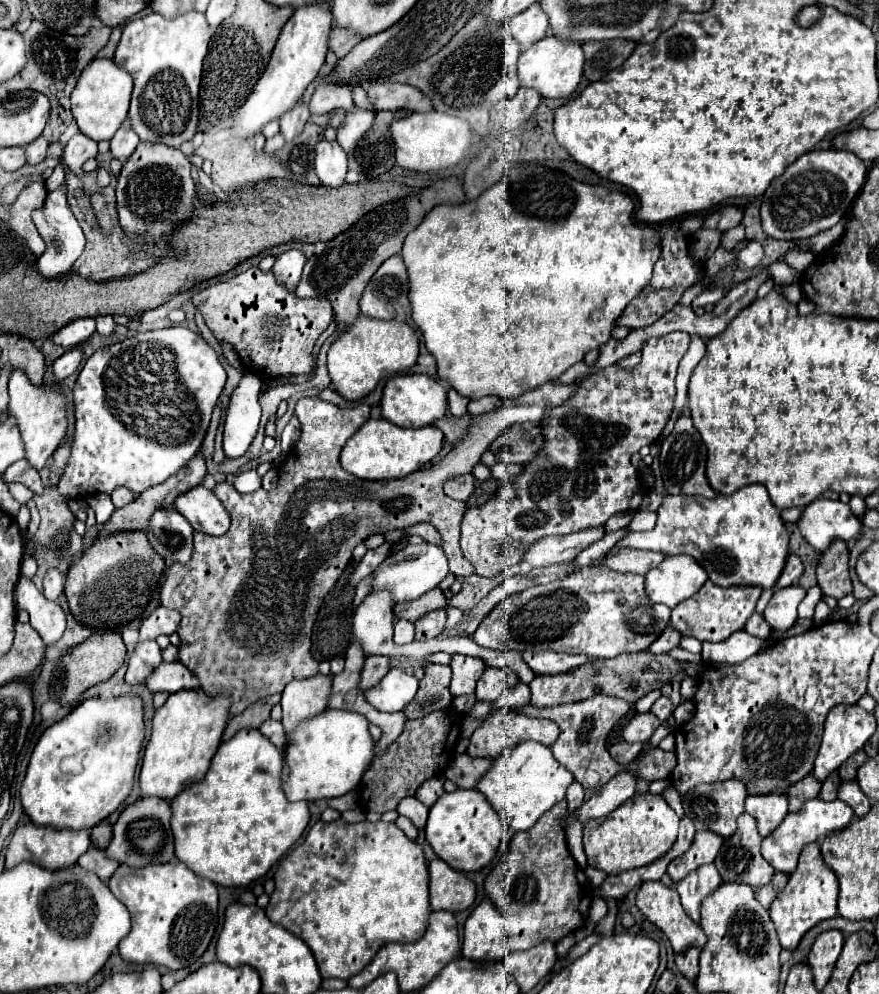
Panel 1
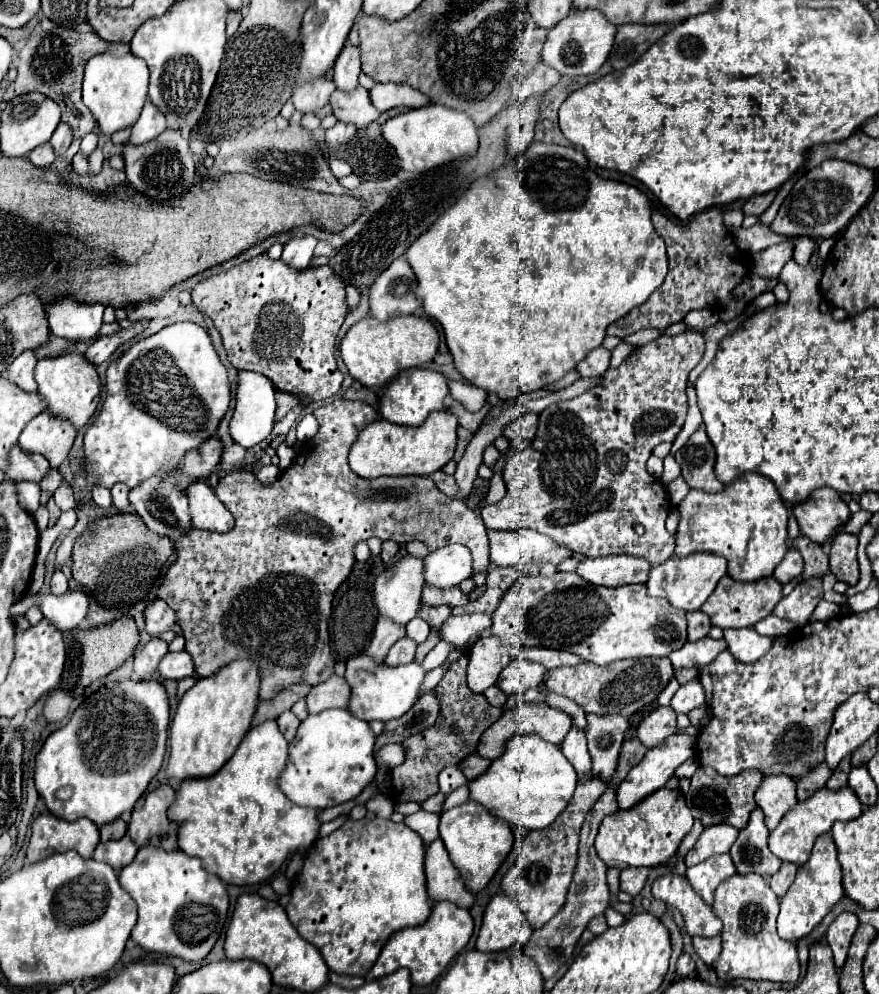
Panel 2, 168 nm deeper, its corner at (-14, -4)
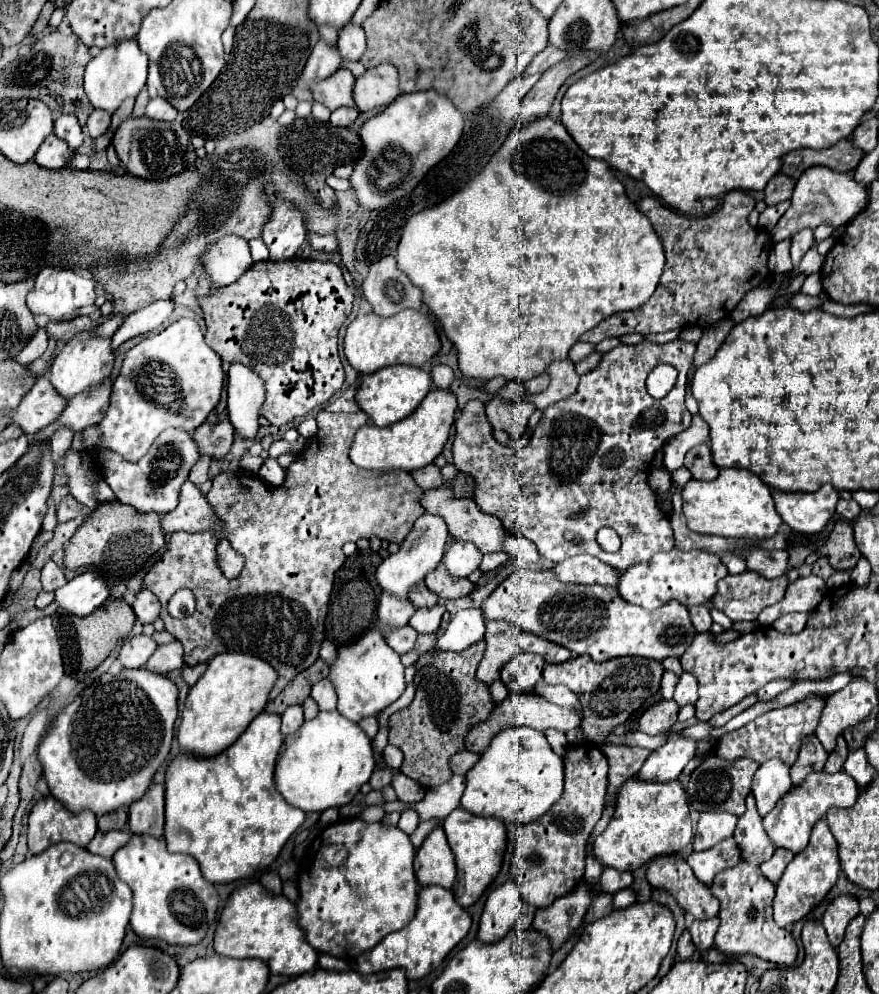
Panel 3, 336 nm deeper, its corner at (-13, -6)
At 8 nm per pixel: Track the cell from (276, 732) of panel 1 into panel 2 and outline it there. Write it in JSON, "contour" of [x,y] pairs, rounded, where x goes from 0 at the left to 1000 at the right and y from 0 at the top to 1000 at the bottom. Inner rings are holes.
{"contour":[[[323,715],[314,725],[316,725],[319,735],[325,739],[325,743],[332,745],[334,739],[337,739],[337,733],[339,733],[339,729],[341,729],[341,723],[339,723],[332,715]]]}

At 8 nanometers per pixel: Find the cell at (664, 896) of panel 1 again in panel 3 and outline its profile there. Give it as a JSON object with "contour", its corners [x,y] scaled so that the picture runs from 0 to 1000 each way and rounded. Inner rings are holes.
{"contour":[[[772,860],[747,862],[736,874],[736,886],[745,894],[761,896],[772,912],[788,925],[809,925],[818,919],[818,906],[809,894],[793,886],[786,872]]]}

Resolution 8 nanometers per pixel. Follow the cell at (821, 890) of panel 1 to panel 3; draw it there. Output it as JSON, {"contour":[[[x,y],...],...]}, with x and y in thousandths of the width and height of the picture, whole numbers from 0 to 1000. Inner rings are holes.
{"contour":[[[934,824],[932,830],[925,832],[920,850],[909,860],[904,860],[904,864],[895,870],[891,882],[882,890],[882,894],[884,894],[884,900],[879,906],[882,929],[889,935],[895,935],[898,931],[918,923],[923,919],[925,910],[936,906],[939,900],[948,894],[948,890],[952,888],[952,882],[954,882],[954,876],[957,876],[957,872],[954,872],[954,860],[952,860],[952,846],[945,840],[941,826]]]}

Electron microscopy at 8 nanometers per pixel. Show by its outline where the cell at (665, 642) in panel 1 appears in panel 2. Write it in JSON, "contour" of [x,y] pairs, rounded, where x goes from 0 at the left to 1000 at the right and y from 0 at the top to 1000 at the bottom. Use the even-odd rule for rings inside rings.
{"contour":[[[785,615],[785,617],[780,617],[780,621],[783,621],[783,645],[794,645],[805,639],[810,627],[803,617]]]}

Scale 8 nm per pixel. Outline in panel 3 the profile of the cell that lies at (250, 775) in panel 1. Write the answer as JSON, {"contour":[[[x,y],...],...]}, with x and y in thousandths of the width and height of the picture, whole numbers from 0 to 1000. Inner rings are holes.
{"contour":[[[297,717],[295,721],[290,721],[290,725],[286,725],[286,729],[281,731],[281,735],[276,737],[276,741],[272,741],[272,745],[267,749],[263,749],[258,756],[254,756],[251,760],[242,762],[242,764],[226,764],[226,762],[217,762],[217,760],[201,760],[192,772],[190,772],[190,778],[188,778],[188,846],[190,846],[190,854],[197,856],[197,858],[213,858],[213,860],[220,860],[226,870],[229,870],[229,878],[235,886],[240,888],[263,888],[263,886],[274,886],[274,884],[288,884],[288,882],[295,882],[295,878],[299,878],[320,858],[322,850],[329,846],[329,842],[345,830],[347,826],[347,818],[333,810],[329,810],[320,798],[315,796],[313,792],[313,766],[315,766],[315,760],[317,760],[317,754],[320,754],[320,745],[317,741],[320,735],[317,735],[317,729],[320,729],[320,721],[317,719],[311,719],[311,717]]]}

